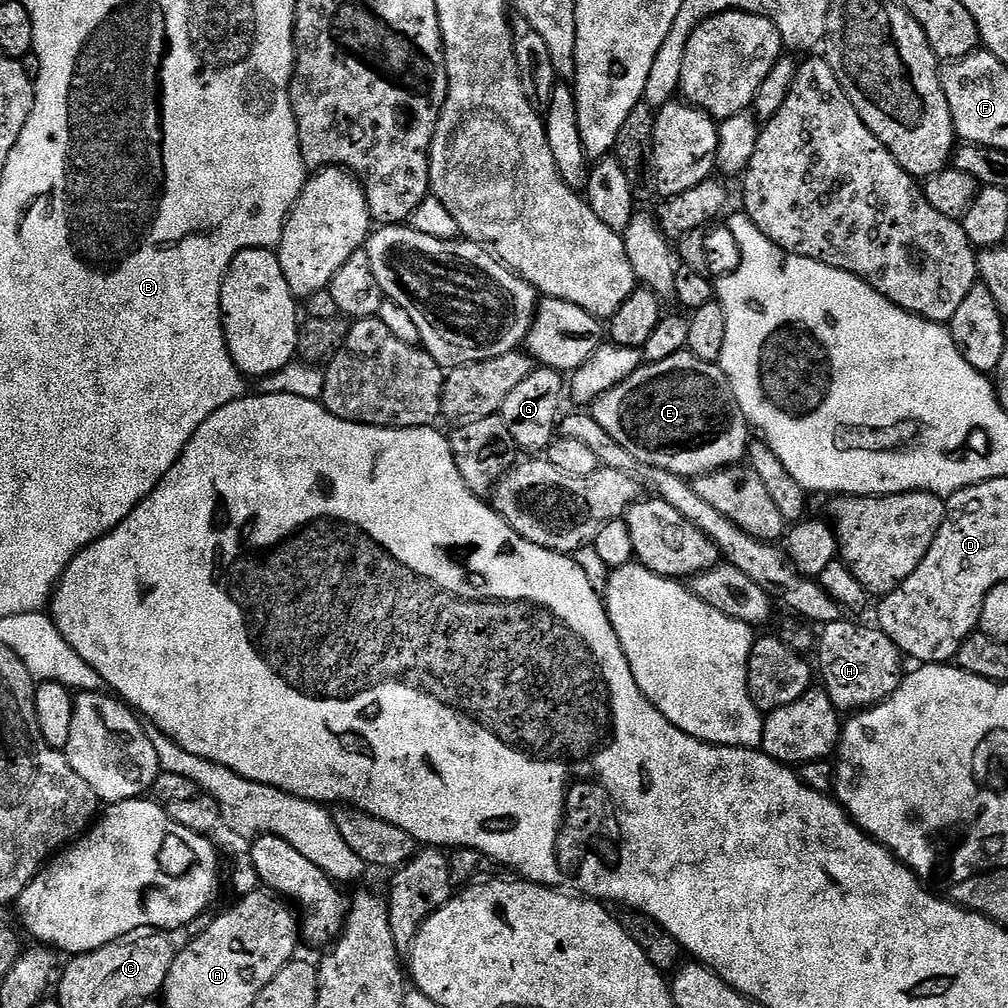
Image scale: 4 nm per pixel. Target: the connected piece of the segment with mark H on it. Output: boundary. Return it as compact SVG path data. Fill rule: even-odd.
M842 618L823 625L821 632L824 633L818 636L818 672L824 675L822 688L836 709L844 714L863 712L865 708L875 708L889 700L900 689L900 681L906 675L905 661L897 644L879 626L872 625L871 628L868 624L855 624L852 620L855 619Z

